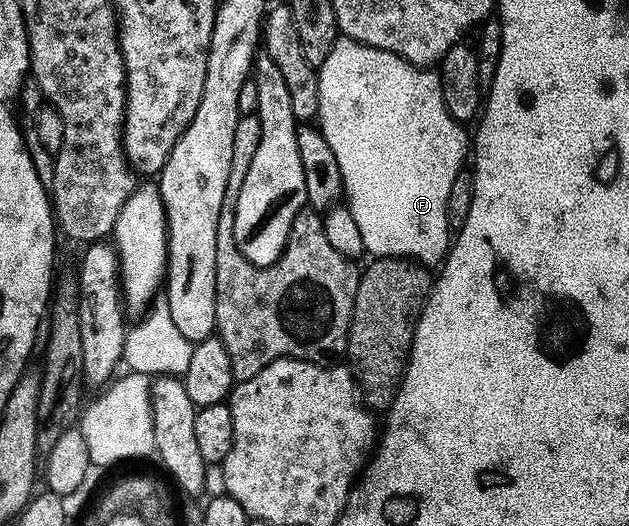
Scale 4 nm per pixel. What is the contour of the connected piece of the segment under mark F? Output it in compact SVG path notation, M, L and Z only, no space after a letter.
M337 37L334 48L330 48L330 56L318 67L318 96L320 97L320 113L318 115L318 129L326 136L326 144L334 152L338 159L338 168L342 168L342 180L346 205L362 232L362 244L369 255L376 258L411 258L424 263L432 268L443 263L450 249L450 227L446 216L446 196L450 196L450 184L454 184L454 176L465 165L464 153L469 153L470 138L464 135L465 127L456 122L450 116L450 112L444 103L444 84L440 81L439 73L428 68L421 68L410 64L404 58L399 58L394 52L379 50L373 46L367 46L361 42L355 42L353 38Z

